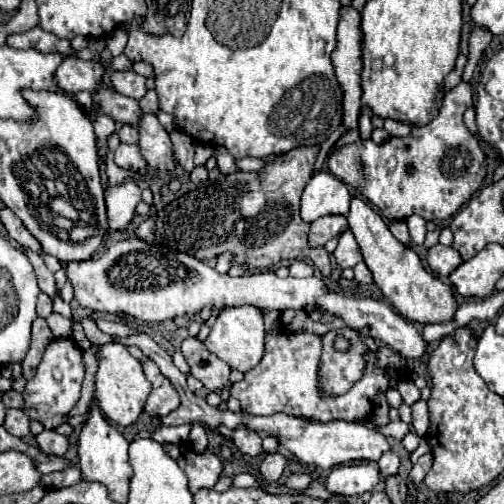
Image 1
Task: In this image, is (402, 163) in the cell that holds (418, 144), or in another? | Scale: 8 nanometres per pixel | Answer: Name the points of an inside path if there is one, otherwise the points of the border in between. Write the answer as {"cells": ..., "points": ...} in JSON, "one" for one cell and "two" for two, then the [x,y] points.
{"cells":"one","points":[[411,156]]}

